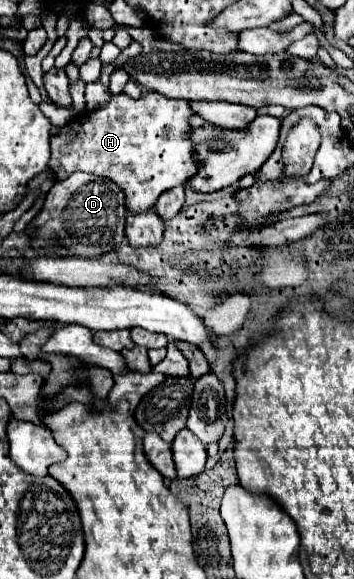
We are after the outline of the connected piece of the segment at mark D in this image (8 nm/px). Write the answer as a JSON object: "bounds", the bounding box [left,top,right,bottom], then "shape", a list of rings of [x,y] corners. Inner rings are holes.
{"bounds":[27,173,125,257],"shape":[[[89,173],[69,175],[49,189],[43,209],[27,227],[33,235],[33,255],[61,255],[63,247],[71,249],[77,257],[95,257],[113,251],[123,241],[125,217],[125,195],[117,183]],[[53,237],[59,237],[63,247],[53,247]]]}

